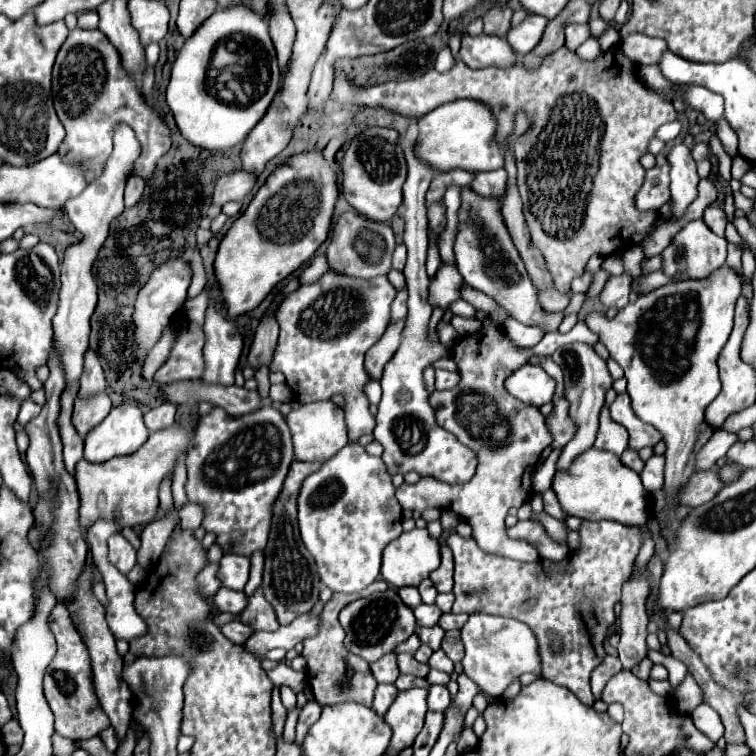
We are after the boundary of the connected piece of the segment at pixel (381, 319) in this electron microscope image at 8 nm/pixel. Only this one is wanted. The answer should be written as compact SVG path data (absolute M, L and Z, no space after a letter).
M326 271L318 281L304 283L290 293L278 311L280 332L270 369L284 373L288 387L296 393L294 401L300 405L342 395L350 441L372 433L376 425L364 395L364 385L372 381L364 369L364 355L386 331L394 297L396 289L386 275L360 281Z

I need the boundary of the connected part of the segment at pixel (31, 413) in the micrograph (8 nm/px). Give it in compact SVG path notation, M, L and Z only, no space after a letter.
M26 399L26 401L22 403L20 415L18 415L18 423L20 423L20 425L26 425L26 423L28 423L30 419L34 419L38 413L40 413L40 407L38 407L36 403L32 403L30 399Z

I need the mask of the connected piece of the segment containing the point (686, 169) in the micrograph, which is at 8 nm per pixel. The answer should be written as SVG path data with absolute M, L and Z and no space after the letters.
M680 143L668 151L670 163L670 191L672 191L672 217L680 217L686 207L696 199L696 185L700 181L696 173L696 163L690 149Z

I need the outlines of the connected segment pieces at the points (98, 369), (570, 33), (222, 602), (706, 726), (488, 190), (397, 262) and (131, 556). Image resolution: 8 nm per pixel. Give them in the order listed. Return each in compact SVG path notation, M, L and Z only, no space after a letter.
M88 349L84 353L84 371L80 377L80 395L82 397L90 397L98 391L104 391L106 387L106 379L104 379L104 371L102 365L98 361L98 355L94 353L94 349Z
M568 25L566 27L566 47L570 51L576 51L586 39L590 37L590 29L588 25Z
M222 587L216 595L214 595L214 603L216 607L220 607L220 611L224 613L234 613L240 615L246 605L248 605L248 597L244 591L230 591L228 587Z
M698 705L690 713L690 717L692 717L696 729L702 731L712 743L718 743L718 739L724 735L724 725L720 723L720 717L708 705Z
M506 169L500 171L488 171L488 173L476 173L476 179L472 181L472 189L480 195L504 199L508 187L508 173Z
M396 245L394 253L392 253L392 267L402 271L404 263L406 263L406 247L404 245Z
M114 533L108 539L108 549L110 549L110 563L120 573L126 575L136 565L136 551L120 533Z

